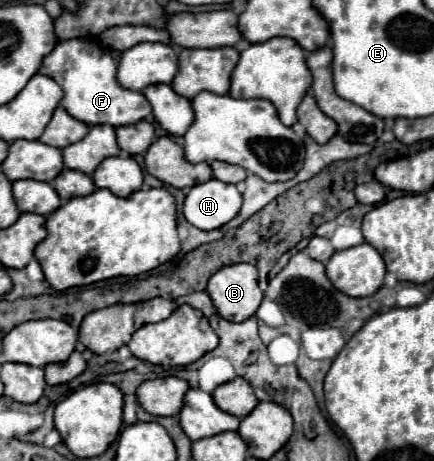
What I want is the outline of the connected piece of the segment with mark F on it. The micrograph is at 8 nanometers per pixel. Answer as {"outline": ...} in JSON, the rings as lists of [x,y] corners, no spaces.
{"outline":[[[97,40],[57,42],[53,52],[43,58],[39,68],[39,74],[53,78],[63,88],[63,98],[59,104],[75,120],[81,120],[89,126],[109,124],[113,128],[137,124],[139,120],[151,114],[151,104],[141,92],[121,88],[115,80],[115,72],[117,72],[115,60],[99,46]]]}

